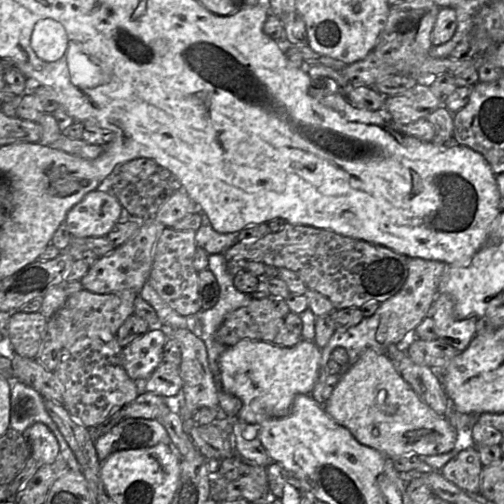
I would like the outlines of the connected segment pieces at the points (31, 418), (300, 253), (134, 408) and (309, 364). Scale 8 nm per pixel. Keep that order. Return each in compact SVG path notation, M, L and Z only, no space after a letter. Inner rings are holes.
M21 381L12 382L10 428L25 433L30 426L37 422L45 424L53 432L60 446L60 458L67 463L70 469L77 471L77 459L74 458L71 448L49 415L44 397Z
M287 223L279 232L271 232L257 241L238 241L223 255L231 259L254 260L275 268L294 271L308 289L319 292L328 298L335 310L360 308L370 302L382 303L400 291L408 276L406 256L378 244L369 243L304 224Z
M149 392L138 395L125 407L126 418L157 419L169 411L179 414L177 397L162 397Z
M244 339L227 347L219 359L222 388L240 399L242 405L237 419L260 425L270 418L287 415L297 394L310 394L319 374L321 350L314 341L301 340L293 347L277 346L268 342Z

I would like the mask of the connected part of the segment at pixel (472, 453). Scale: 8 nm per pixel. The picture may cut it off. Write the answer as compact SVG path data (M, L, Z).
M474 447L459 451L440 470L442 476L458 488L479 493L483 466Z

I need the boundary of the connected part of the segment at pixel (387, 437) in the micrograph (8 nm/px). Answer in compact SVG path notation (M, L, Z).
M372 349L364 350L350 370L341 376L323 408L334 421L348 429L359 443L381 452L390 459L405 453L438 455L450 452L455 447L457 430L450 425L446 417L438 415L418 397L386 354L379 354Z

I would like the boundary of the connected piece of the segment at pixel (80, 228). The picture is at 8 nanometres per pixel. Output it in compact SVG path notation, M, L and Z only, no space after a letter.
M108 187L89 192L64 220L73 237L107 236L125 217L125 209Z

